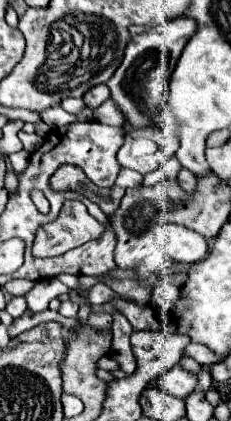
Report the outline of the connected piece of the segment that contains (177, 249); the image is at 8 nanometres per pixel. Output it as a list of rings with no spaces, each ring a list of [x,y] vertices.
[[[164,224],[154,230],[158,244],[174,262],[188,262],[194,264],[206,258],[208,246],[206,238],[198,232],[178,226],[178,224]]]

